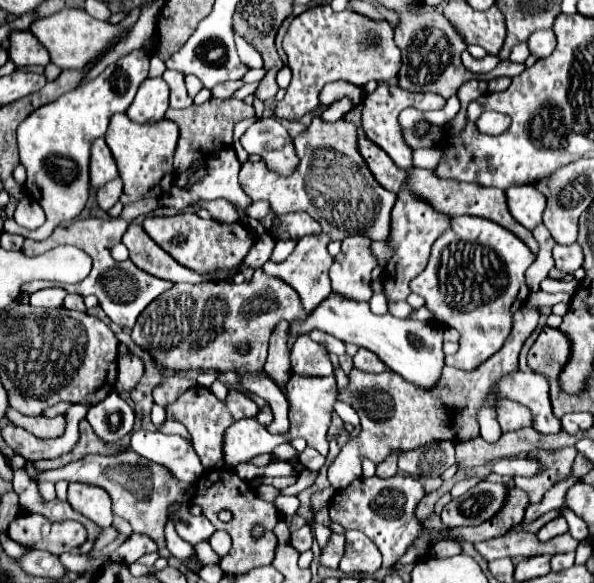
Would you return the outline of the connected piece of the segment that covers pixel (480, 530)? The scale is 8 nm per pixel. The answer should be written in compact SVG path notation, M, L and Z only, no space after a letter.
M507 487L507 497L503 507L495 517L489 521L475 525L475 527L465 527L465 529L453 529L451 535L463 537L465 541L477 543L477 541L487 541L489 537L499 537L507 533L513 525L519 525L523 521L525 507L529 505L529 495L521 491L519 487Z

